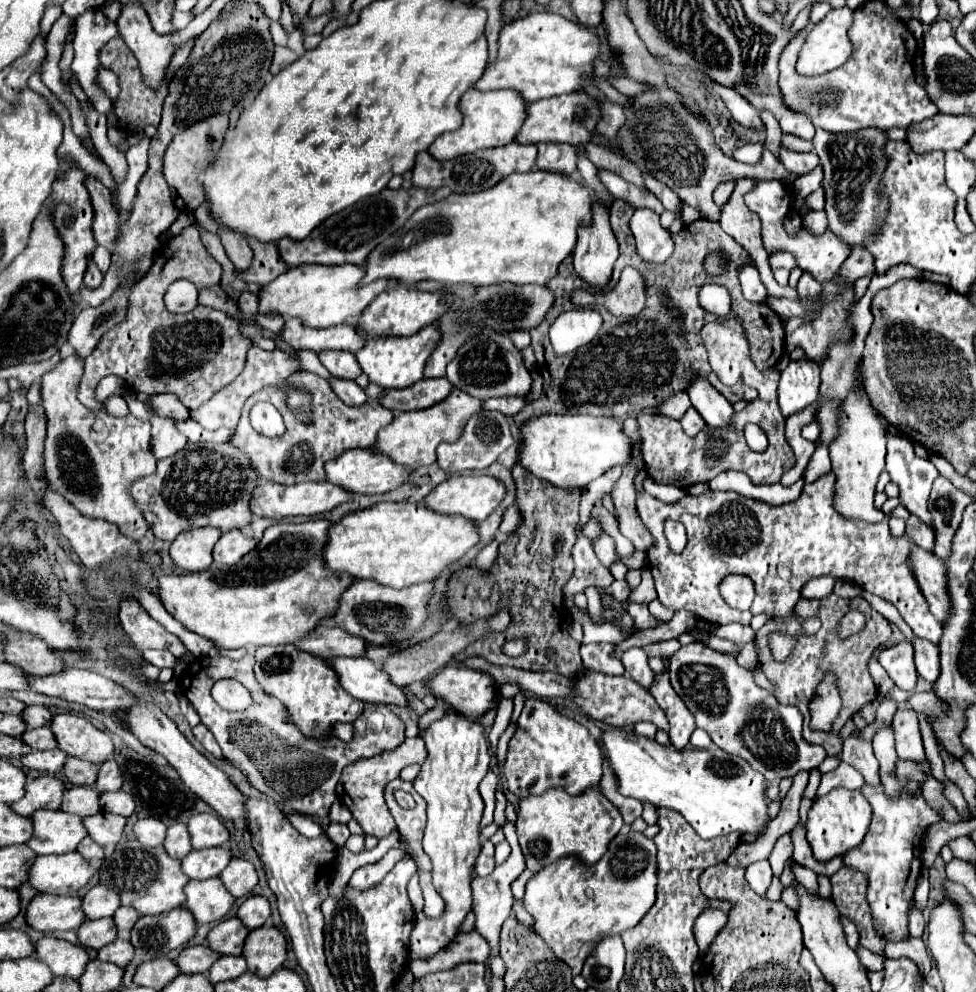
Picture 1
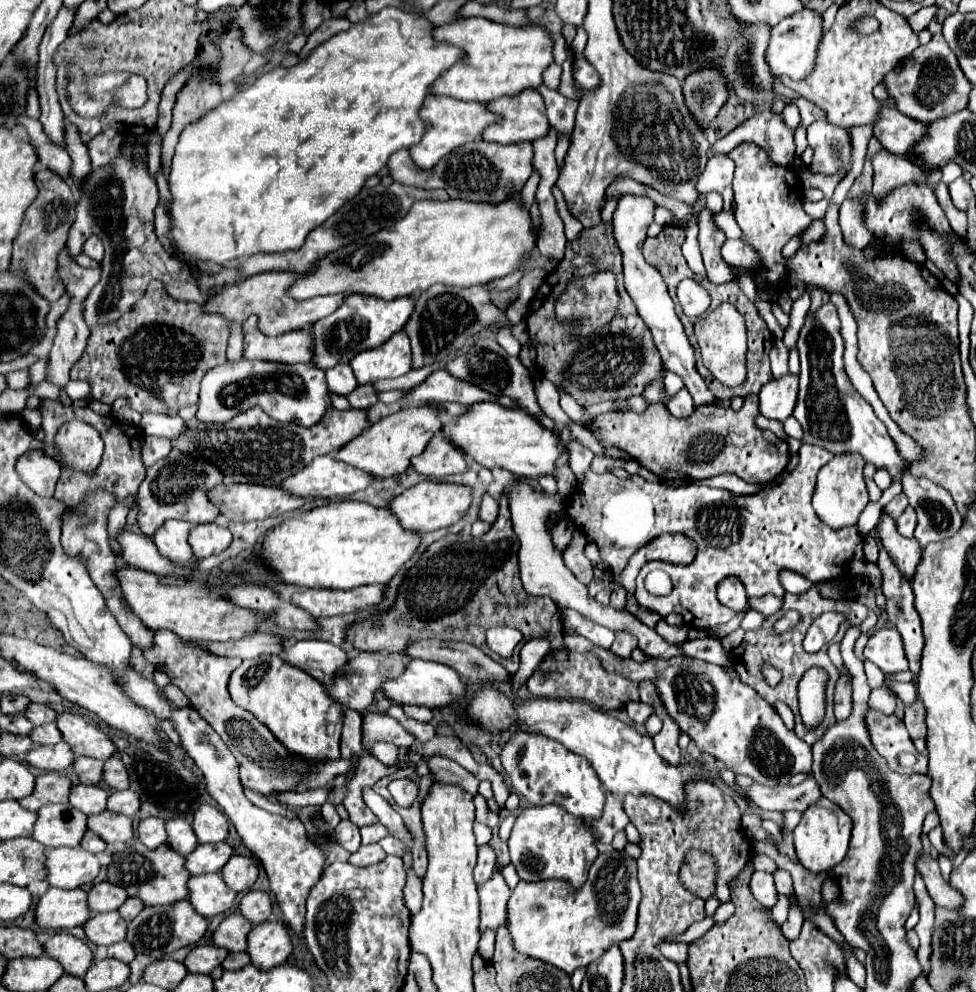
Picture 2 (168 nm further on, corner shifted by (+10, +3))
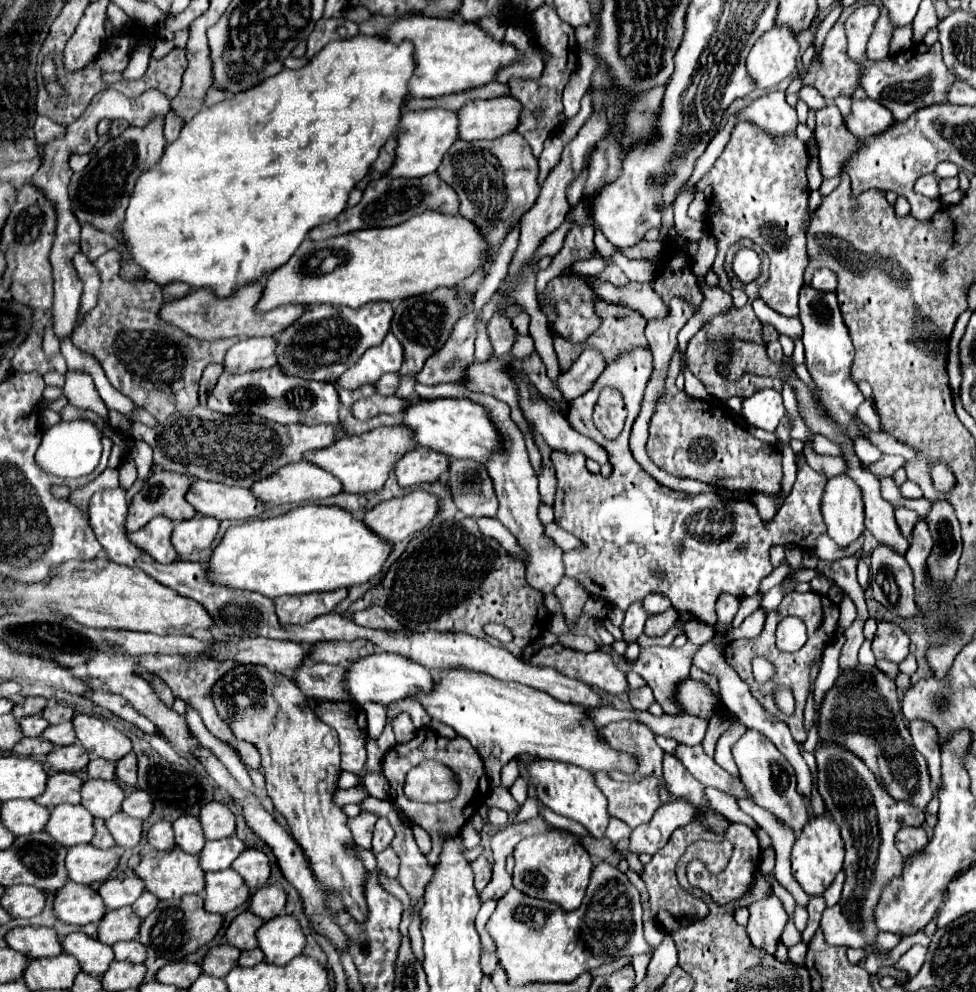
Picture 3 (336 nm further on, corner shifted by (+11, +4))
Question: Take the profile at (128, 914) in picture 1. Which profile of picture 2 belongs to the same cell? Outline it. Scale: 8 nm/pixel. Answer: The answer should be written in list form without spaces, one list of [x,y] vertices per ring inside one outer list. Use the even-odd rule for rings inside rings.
[[[129,897],[129,899],[121,905],[121,909],[117,909],[117,911],[121,913],[121,917],[125,917],[125,921],[131,921],[133,917],[139,915],[141,909],[143,909],[141,899],[137,899],[137,897]]]

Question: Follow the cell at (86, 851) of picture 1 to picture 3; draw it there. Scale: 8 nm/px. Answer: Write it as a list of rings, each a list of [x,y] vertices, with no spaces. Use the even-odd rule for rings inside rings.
[[[96,818],[96,820],[94,820],[94,828],[96,828],[96,836],[94,836],[92,844],[94,844],[96,848],[102,848],[102,850],[106,850],[106,848],[114,846],[114,840],[112,840],[112,834],[108,832],[108,828],[106,828],[104,820]]]

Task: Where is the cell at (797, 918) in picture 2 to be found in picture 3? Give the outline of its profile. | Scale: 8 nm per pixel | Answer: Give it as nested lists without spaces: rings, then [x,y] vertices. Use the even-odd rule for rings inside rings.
[[[798,942],[796,946],[792,946],[790,950],[788,950],[788,954],[790,954],[790,960],[794,962],[794,964],[798,964],[798,966],[804,966],[804,960],[806,960],[806,944],[804,942]]]

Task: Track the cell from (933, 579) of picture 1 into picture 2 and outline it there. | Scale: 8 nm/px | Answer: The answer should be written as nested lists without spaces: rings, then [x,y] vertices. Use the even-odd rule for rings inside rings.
[[[883,515],[881,523],[877,525],[875,535],[887,549],[891,561],[897,565],[901,575],[911,581],[913,579],[913,569],[917,569],[917,561],[921,561],[921,545],[917,539],[907,539],[897,533],[895,521],[887,515]]]

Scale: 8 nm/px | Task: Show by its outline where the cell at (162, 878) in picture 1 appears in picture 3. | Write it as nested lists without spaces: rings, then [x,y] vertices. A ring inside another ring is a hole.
[[[178,846],[168,852],[150,852],[144,854],[134,872],[144,880],[146,890],[156,894],[160,900],[164,898],[180,898],[186,894],[202,894],[204,892],[204,870],[200,870],[198,856],[186,854]]]

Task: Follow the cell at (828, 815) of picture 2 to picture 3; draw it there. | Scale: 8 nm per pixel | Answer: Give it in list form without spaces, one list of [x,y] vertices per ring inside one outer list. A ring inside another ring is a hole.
[[[826,814],[808,820],[808,824],[800,832],[792,848],[792,874],[798,880],[798,884],[804,888],[804,892],[808,896],[822,896],[824,890],[836,878],[836,874],[842,870],[842,862],[844,862],[844,842],[832,816]]]

